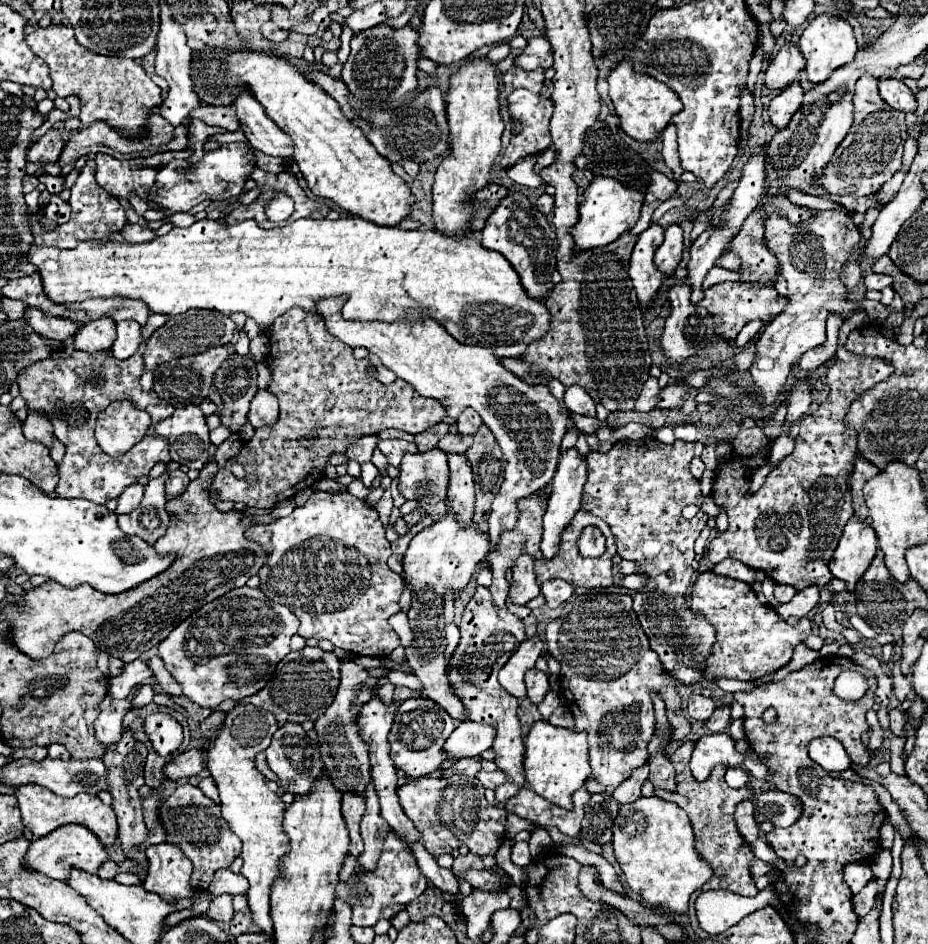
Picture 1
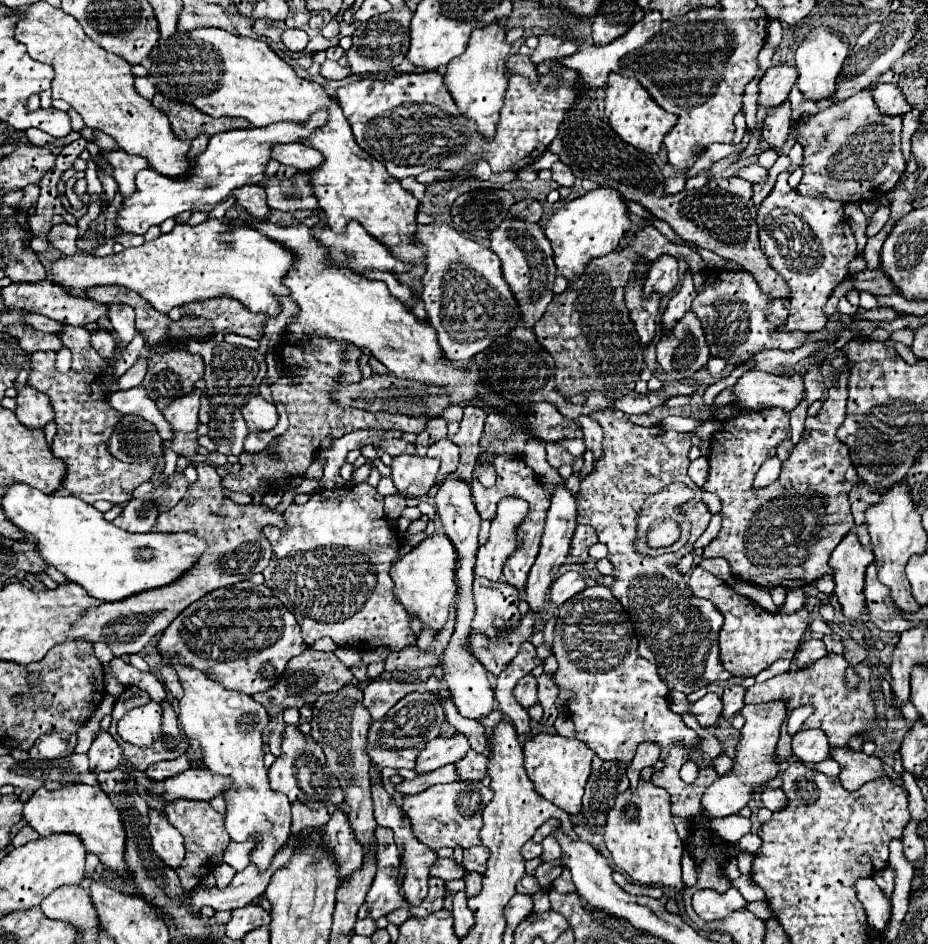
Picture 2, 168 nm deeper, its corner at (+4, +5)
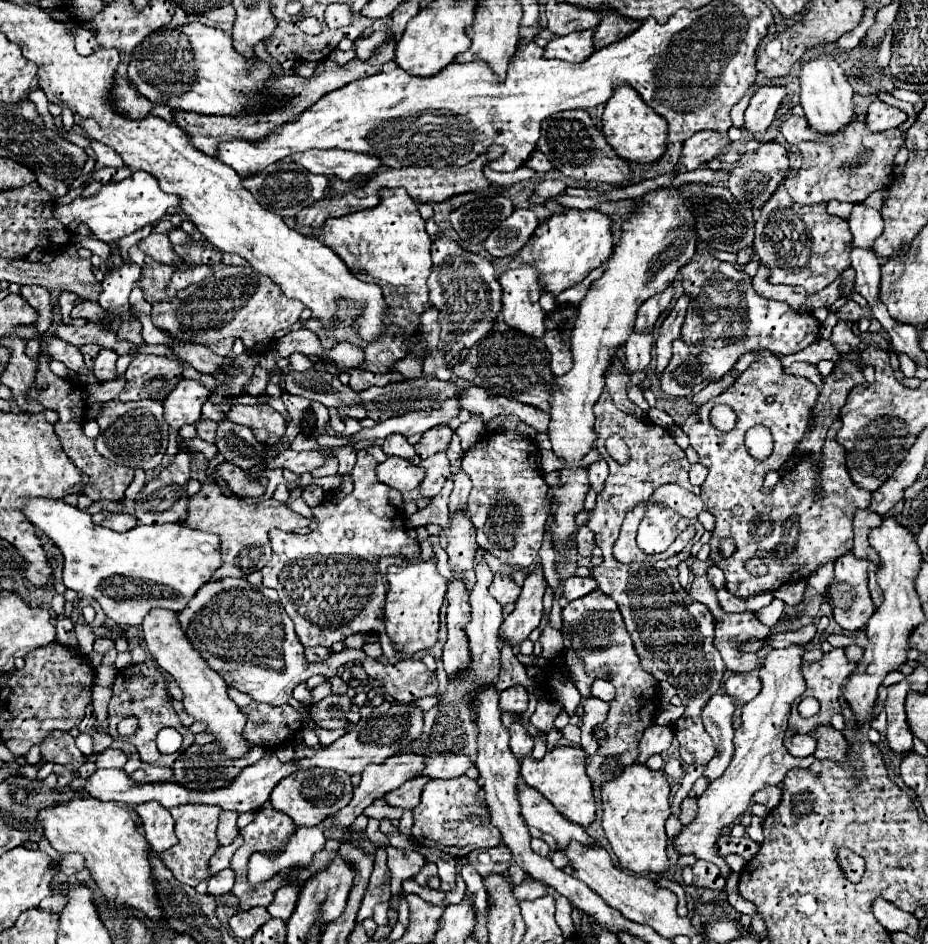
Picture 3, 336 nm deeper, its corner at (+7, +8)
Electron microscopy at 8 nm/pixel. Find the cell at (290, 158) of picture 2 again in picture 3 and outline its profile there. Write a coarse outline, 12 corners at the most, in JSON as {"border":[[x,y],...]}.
{"border":[[306,151],[292,155],[310,173],[350,181],[372,175],[372,153]]}

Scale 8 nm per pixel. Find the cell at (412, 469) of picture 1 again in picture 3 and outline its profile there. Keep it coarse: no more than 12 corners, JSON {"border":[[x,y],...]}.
{"border":[[388,457],[376,467],[380,483],[398,491],[416,489],[422,467]]}

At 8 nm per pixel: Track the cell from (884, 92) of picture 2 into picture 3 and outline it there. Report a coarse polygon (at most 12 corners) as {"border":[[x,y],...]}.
{"border":[[876,99],[866,113],[872,133],[896,129],[908,115]]}

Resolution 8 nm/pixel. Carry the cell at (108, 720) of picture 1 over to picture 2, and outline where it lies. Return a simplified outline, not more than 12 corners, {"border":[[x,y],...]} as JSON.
{"border":[[103,728],[87,754],[91,772],[113,770],[121,746]]}

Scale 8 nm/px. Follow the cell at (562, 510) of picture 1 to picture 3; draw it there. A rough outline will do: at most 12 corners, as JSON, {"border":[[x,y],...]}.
{"border":[[528,575],[500,639],[516,647],[540,625],[546,579]]}

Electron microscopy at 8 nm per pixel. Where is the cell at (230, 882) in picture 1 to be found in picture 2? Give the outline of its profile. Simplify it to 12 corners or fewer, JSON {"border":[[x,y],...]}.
{"border":[[225,862],[217,864],[213,876],[217,888],[225,886],[233,880],[235,872]]}

